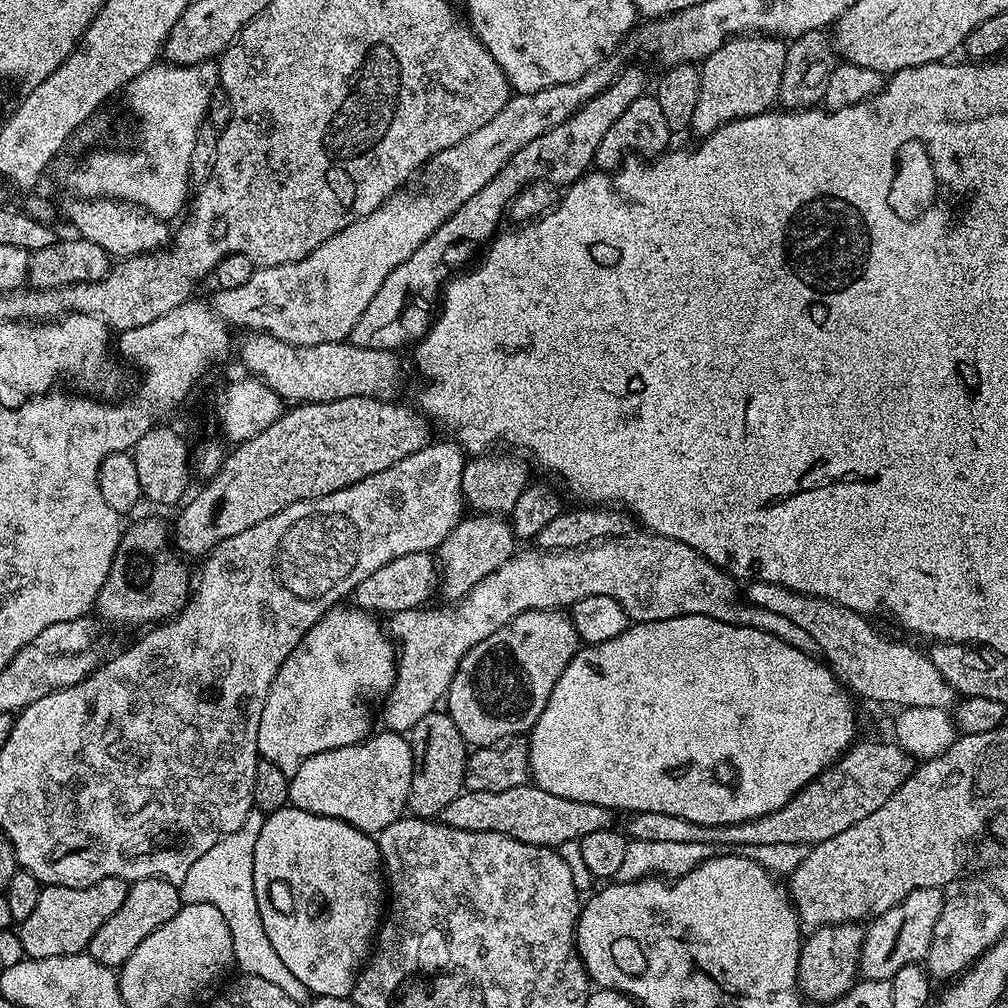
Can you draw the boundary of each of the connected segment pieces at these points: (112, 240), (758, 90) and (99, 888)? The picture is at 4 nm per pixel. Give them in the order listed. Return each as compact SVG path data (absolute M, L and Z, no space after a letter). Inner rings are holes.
M71 199L65 202L62 216L72 223L72 228L76 231L73 233L81 240L94 242L94 246L102 246L109 257L143 256L146 252L163 249L169 243L169 225L135 204L128 204L124 200Z
M745 34L725 40L722 46L718 46L718 50L714 50L714 54L707 56L699 65L700 93L698 107L694 109L694 118L690 125L691 131L696 131L697 137L703 138L730 122L769 111L777 103L776 95L785 66L786 44L783 39L763 34Z
M111 876L81 888L57 884L41 887L34 910L25 921L18 924L18 935L25 957L37 960L81 955L87 949L90 938L98 934L102 922L114 915L122 902L126 902L128 885L129 881Z

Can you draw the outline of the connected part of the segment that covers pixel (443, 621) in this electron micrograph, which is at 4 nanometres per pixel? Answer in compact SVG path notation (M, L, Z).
M636 535L617 536L614 540L602 540L589 544L586 548L531 550L532 552L520 550L505 564L498 566L494 574L482 578L482 582L470 589L463 600L446 606L450 608L423 606L391 613L388 618L388 632L395 641L400 640L402 646L400 645L397 657L396 680L382 702L383 727L387 731L409 733L426 714L435 711L443 703L462 658L472 651L474 646L478 646L478 642L490 638L494 630L518 618L518 614L547 608L564 610L578 602L578 598L591 598L593 594L606 594L606 598L614 598L618 606L626 610L628 619L632 622L654 622L662 618L702 614L724 624L741 624L747 628L769 632L782 638L782 642L802 650L807 656L816 656L819 653L818 642L814 642L814 638L810 638L810 634L806 634L806 630L801 630L795 622L790 622L790 618L782 618L770 610L755 608L741 599L741 589L740 592L736 589L737 581L718 566L711 564L702 554L698 554L698 550L665 536Z

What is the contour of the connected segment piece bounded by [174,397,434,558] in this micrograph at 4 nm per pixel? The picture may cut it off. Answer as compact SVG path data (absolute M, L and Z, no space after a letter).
M348 397L337 401L297 403L289 407L292 408L289 412L288 409L281 411L280 417L266 426L262 434L239 441L233 447L236 449L225 455L221 468L210 476L209 484L177 514L176 528L174 524L177 553L185 557L207 557L216 545L226 542L226 538L234 538L234 534L242 534L242 530L250 530L250 526L258 526L258 522L274 518L274 514L286 510L286 506L294 506L294 502L334 494L334 490L354 486L354 482L362 482L362 478L370 478L370 474L390 470L390 466L402 462L402 458L418 454L418 450L433 443L434 425L415 407L407 408L396 403L377 397Z

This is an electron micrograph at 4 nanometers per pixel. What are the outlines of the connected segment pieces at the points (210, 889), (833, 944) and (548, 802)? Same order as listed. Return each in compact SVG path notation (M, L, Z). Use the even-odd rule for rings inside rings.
M253 810L248 813L246 822L234 830L234 834L226 834L194 866L190 866L186 878L178 885L180 890L180 903L209 904L222 913L226 918L226 926L230 926L230 938L234 942L232 959L235 967L246 976L262 978L270 982L285 993L290 994L298 1002L309 999L310 993L294 974L278 958L270 938L266 938L266 926L262 926L262 918L258 914L258 898L254 894L254 846L258 843L258 834L262 834L265 813Z
M859 923L830 924L826 928L809 931L800 945L797 982L801 995L813 1005L828 1006L851 990L858 980L860 951L865 929Z
M527 782L514 789L497 793L463 791L440 811L439 823L454 826L454 830L474 830L506 834L518 842L526 842L543 848L558 849L560 844L578 840L594 830L606 830L617 822L617 813L606 806L594 806L594 802L574 802L570 798L558 798L558 794L546 794L546 790Z

